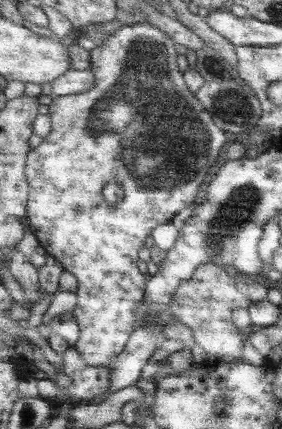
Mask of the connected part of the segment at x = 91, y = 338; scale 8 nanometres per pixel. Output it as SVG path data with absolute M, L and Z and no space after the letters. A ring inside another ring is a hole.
M135 24L135 26L125 26L121 28L119 32L115 32L111 36L111 40L103 46L103 48L97 48L91 50L91 68L95 72L95 86L83 94L77 94L77 96L63 96L63 98L55 98L51 108L49 108L49 116L53 120L53 130L49 136L43 138L43 142L33 148L27 156L27 180L31 182L31 196L29 196L29 224L25 224L39 240L41 248L55 256L63 266L65 266L65 272L73 274L77 280L79 280L79 290L77 290L77 306L75 306L75 316L81 324L81 340L77 342L77 350L85 356L85 360L89 364L95 364L95 366L105 366L105 364L111 364L113 358L117 358L129 344L133 332L137 330L137 320L139 320L139 308L141 308L141 302L145 300L145 290L147 290L147 284L149 280L145 278L145 274L139 272L139 250L141 248L147 248L147 240L153 238L153 230L157 226L163 226L163 224L169 224L181 210L185 210L187 206L197 206L199 200L203 198L201 192L205 192L205 182L207 182L207 176L211 172L213 166L219 164L221 156L223 156L223 148L227 144L227 136L229 132L223 130L215 118L211 116L209 110L205 110L197 98L197 94L193 94L189 88L187 88L187 80L185 80L185 72L179 70L179 64L177 64L177 48L175 48L175 38L171 38L171 34L167 34L167 30L159 30L157 26L151 26L151 24ZM109 182L115 182L115 184L121 184L123 190L125 190L125 196L119 204L107 204L101 196L101 192L105 190L105 186Z

